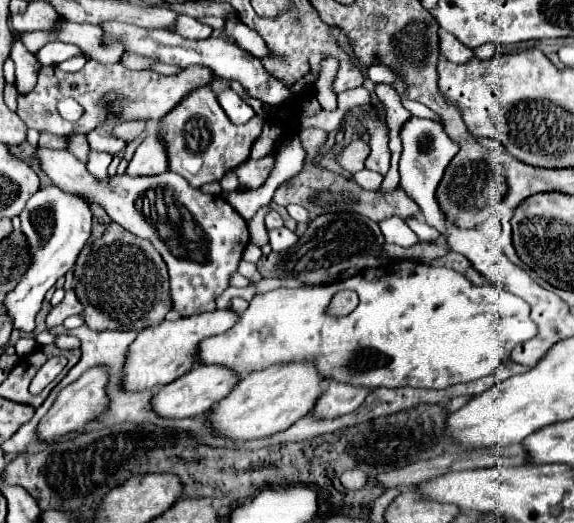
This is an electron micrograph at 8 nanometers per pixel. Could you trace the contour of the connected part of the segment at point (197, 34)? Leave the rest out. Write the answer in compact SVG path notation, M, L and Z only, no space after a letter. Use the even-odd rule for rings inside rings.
M177 16L177 22L175 22L175 32L185 36L185 38L191 38L191 40L201 40L201 38L209 38L213 28L207 26L207 24L201 24L199 20L191 18L191 16Z

